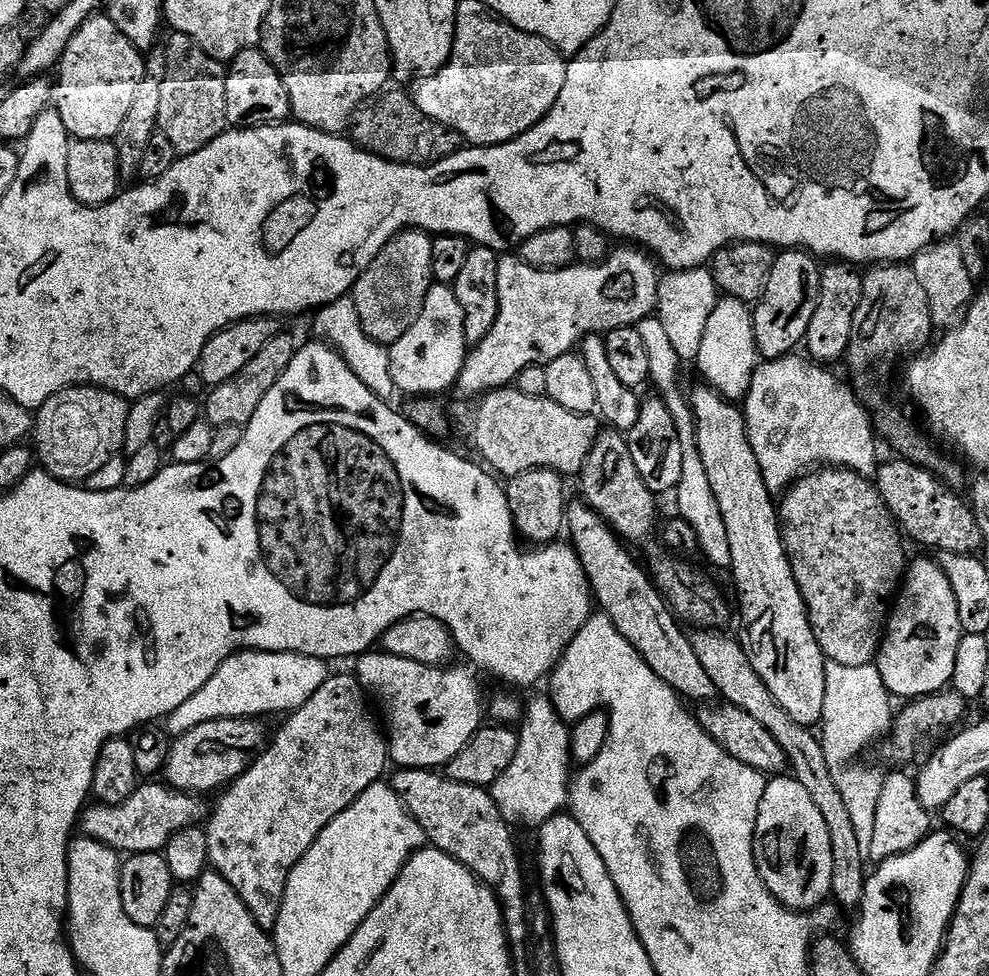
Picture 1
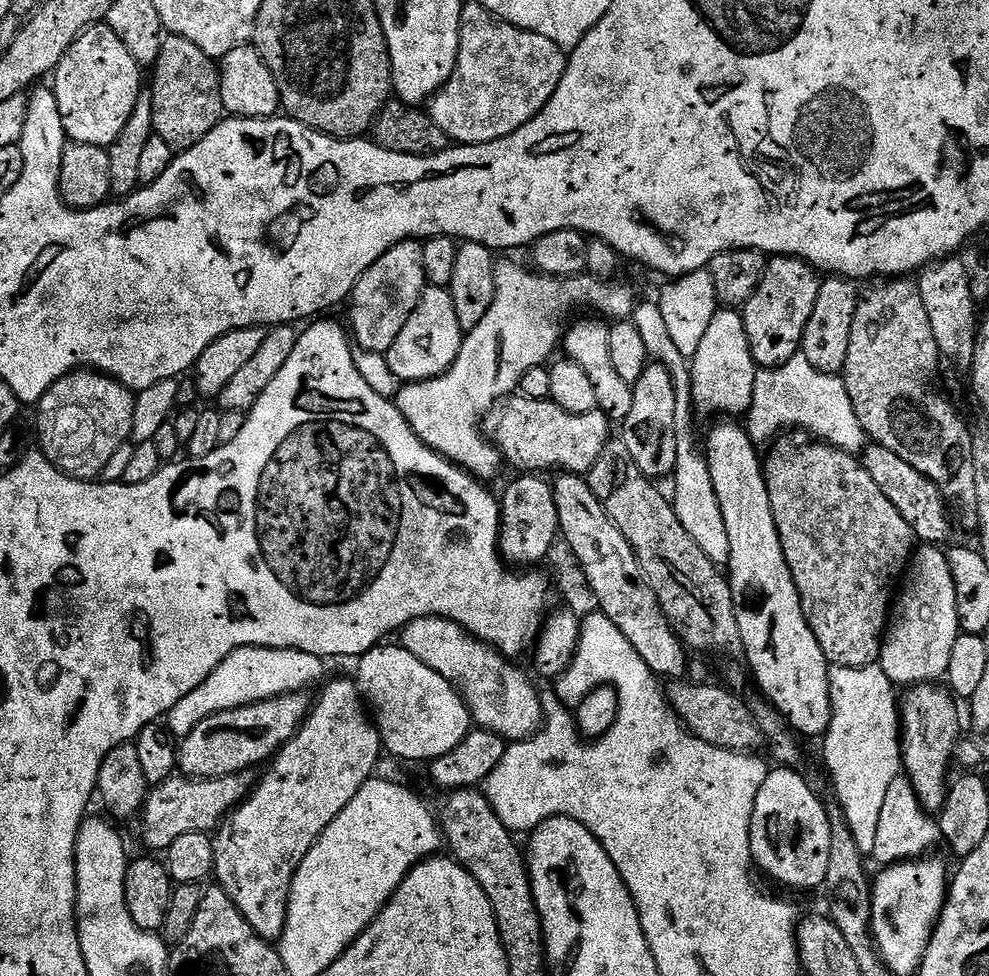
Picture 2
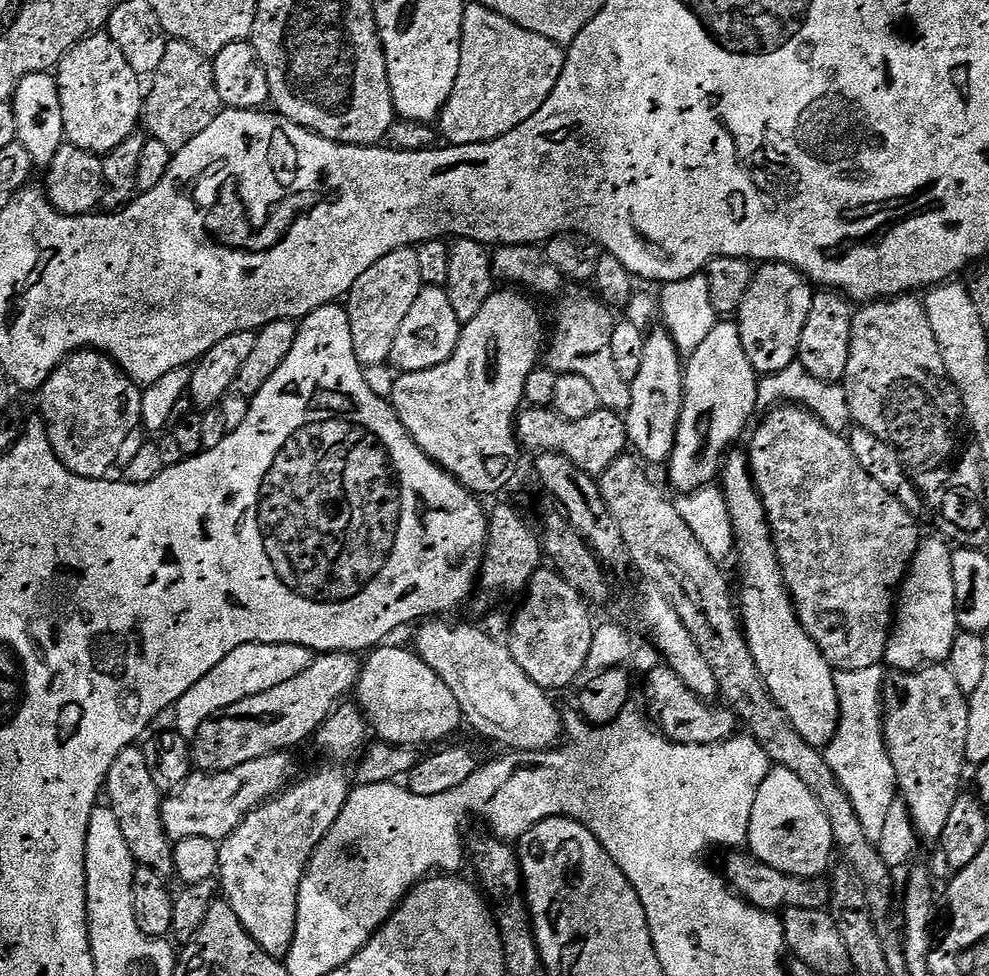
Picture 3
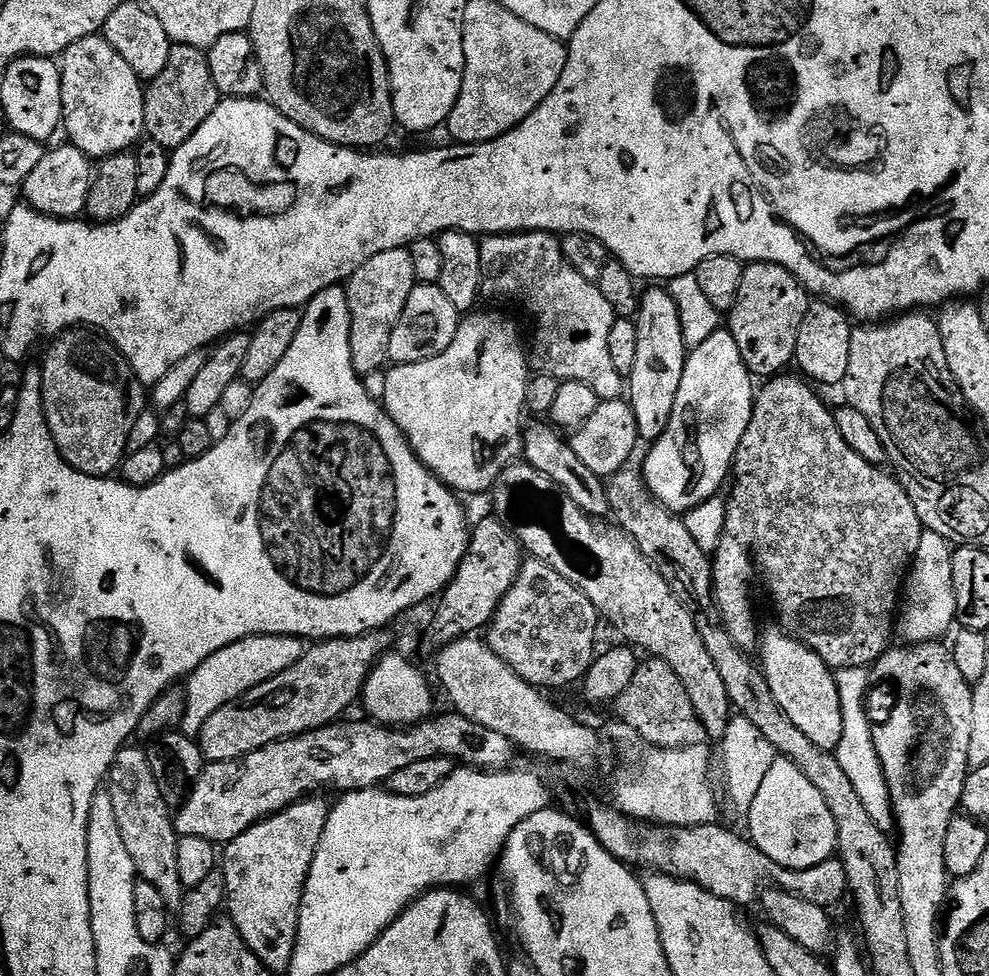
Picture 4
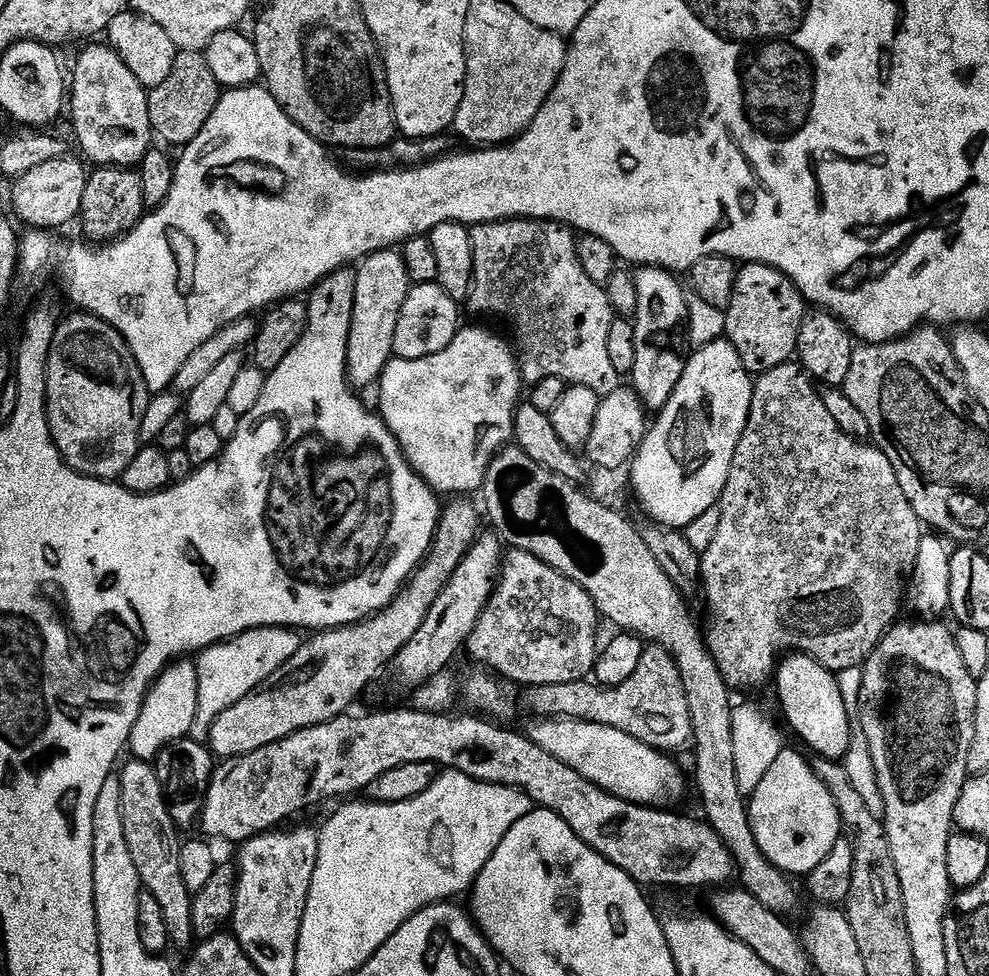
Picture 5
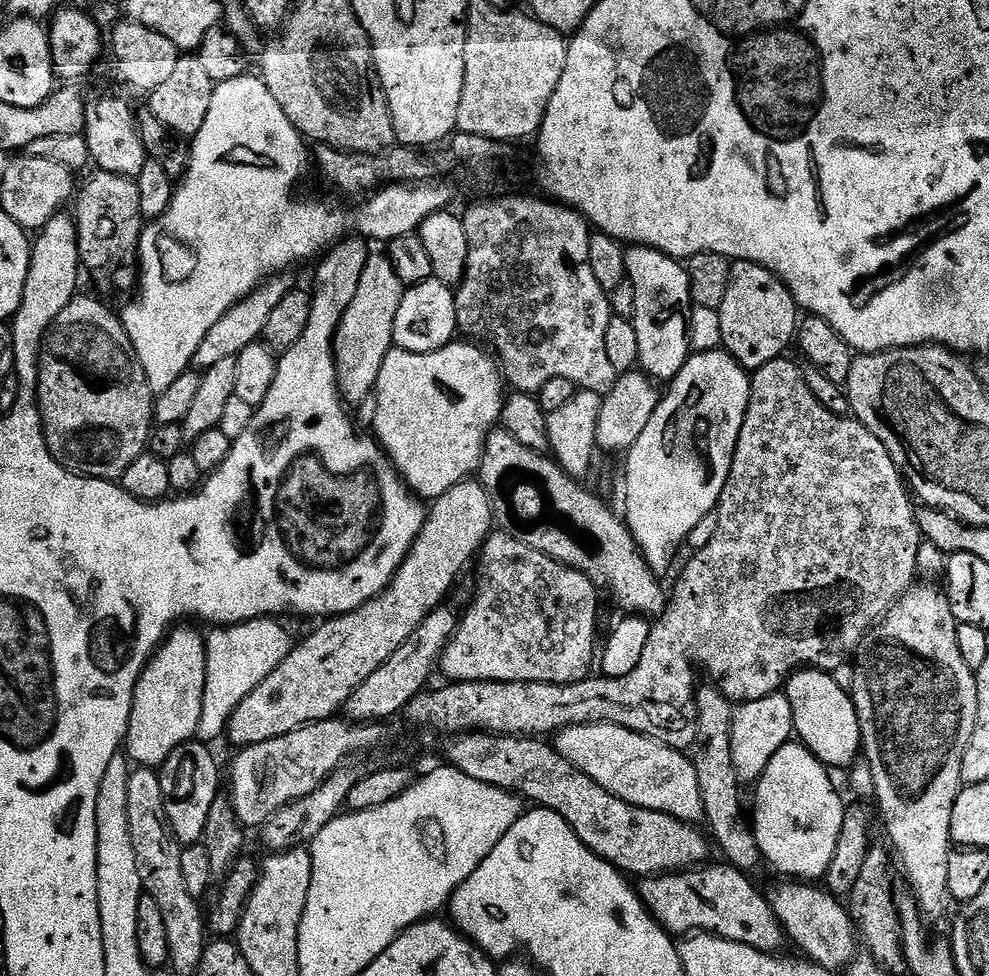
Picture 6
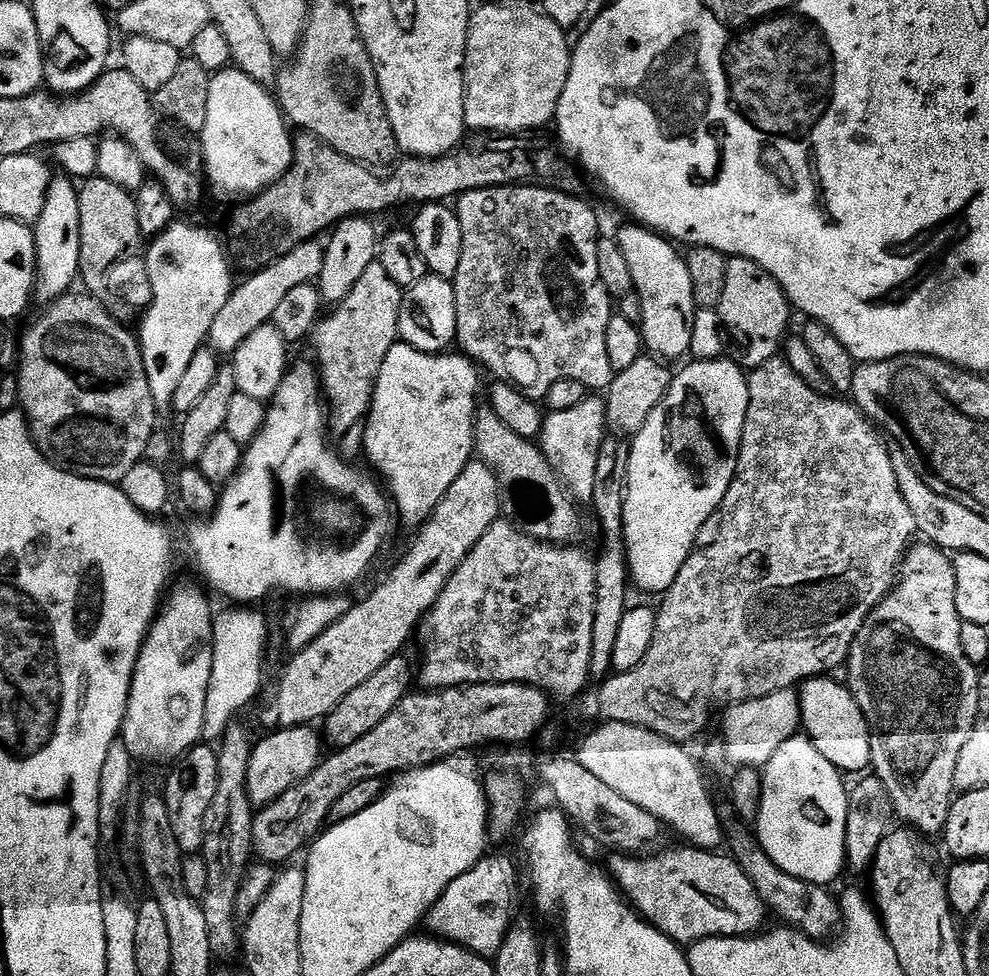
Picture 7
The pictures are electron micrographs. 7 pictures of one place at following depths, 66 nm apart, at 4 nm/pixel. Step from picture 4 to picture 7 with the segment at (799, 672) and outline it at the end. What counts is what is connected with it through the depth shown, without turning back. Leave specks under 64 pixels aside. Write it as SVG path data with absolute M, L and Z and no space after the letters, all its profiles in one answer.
M813 678L799 685L798 695L800 697L800 723L803 731L808 739L814 742L814 746L818 746L818 750L825 756L826 762L830 762L844 774L860 771L860 773L863 773L872 763L870 730L858 702L852 696L851 690L831 678Z

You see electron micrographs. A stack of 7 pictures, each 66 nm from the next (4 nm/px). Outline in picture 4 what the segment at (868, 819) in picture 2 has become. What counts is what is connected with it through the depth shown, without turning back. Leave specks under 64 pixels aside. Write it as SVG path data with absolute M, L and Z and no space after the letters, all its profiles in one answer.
M843 668L835 673L836 685L839 688L839 701L842 704L843 730L842 740L835 750L835 758L842 766L846 776L853 783L867 814L874 819L876 825L885 827L894 818L892 796L889 794L889 784L886 782L881 759L878 758L877 747L874 744L874 724L870 722L865 710L864 700L871 685L869 671L864 668Z

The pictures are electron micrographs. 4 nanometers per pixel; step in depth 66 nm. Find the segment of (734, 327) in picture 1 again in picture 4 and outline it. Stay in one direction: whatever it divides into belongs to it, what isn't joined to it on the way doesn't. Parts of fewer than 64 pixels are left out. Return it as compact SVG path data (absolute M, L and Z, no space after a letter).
M731 332L710 334L702 346L689 351L668 429L654 441L652 453L642 463L644 481L665 508L685 514L720 492L720 483L729 479L742 434L750 426L752 383L754 377L742 362Z

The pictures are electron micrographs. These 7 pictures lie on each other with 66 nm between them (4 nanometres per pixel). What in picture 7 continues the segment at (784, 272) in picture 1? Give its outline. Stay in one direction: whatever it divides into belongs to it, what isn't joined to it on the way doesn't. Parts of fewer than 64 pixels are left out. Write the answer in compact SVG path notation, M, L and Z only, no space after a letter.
M734 256L726 266L726 286L722 289L722 302L719 306L720 323L727 339L736 343L734 359L741 368L751 370L762 366L762 362L770 362L781 355L784 341L789 335L788 319L794 316L794 309L788 302L788 295L778 286L778 282L758 262L750 258Z

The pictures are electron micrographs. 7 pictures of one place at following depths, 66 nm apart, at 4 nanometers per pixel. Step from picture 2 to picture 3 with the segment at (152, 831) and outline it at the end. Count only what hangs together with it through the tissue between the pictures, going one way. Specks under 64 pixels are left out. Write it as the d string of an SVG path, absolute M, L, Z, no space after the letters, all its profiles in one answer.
M285 750L266 754L266 758L254 758L254 762L242 762L242 766L234 766L234 770L193 771L179 790L163 797L160 805L162 826L168 839L175 842L197 836L217 842L225 840L248 817L248 813L293 783L297 772L292 755L291 751Z

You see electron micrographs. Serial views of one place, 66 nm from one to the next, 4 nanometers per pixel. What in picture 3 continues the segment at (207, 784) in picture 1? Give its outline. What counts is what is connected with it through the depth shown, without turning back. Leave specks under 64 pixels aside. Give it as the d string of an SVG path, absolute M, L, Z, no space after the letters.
M326 652L312 658L310 666L306 666L306 670L302 670L296 678L226 706L220 713L202 722L202 726L198 726L198 734L191 736L193 765L201 772L234 770L234 766L242 766L242 762L254 762L254 758L266 758L266 754L295 749L295 744L302 743L307 736L309 739L347 697L344 695L355 689L361 665L361 657L355 652Z

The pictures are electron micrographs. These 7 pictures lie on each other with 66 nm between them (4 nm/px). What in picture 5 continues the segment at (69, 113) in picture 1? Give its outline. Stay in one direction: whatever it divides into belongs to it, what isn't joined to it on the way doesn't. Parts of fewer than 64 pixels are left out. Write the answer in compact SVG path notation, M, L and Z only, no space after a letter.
M92 42L89 48L80 52L76 60L76 69L70 72L70 112L72 108L72 128L76 131L76 140L84 151L85 161L93 160L96 166L114 168L136 168L144 155L154 144L154 133L150 126L150 110L148 109L148 93L140 85L138 78L130 74L130 66L118 58L118 54L110 46L100 42Z

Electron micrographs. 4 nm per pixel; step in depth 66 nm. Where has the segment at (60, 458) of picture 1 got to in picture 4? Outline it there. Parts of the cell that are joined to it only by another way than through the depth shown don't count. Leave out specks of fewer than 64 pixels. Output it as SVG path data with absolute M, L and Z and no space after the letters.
M83 327L74 328L60 333L59 336L51 341L51 344L52 349L45 354L44 364L42 363L44 374L44 417L50 426L50 434L54 438L56 445L60 447L62 458L74 470L78 470L87 476L111 477L124 462L124 457L128 452L130 430L134 430L134 422L138 422L138 414L146 411L146 386L136 377L134 370L128 364L127 358L116 349L115 344L107 336L95 330L85 330Z

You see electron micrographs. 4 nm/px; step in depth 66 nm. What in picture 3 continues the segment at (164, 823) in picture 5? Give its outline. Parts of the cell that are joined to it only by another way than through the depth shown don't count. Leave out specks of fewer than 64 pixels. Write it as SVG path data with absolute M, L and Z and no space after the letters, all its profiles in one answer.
M139 746L123 748L114 762L110 762L106 781L107 807L114 810L114 818L118 818L118 827L126 838L126 846L130 846L130 854L141 868L154 870L162 878L173 875L172 857L173 841L168 839L162 826L160 805L162 794L158 786L154 786L154 778L150 778L150 770L146 766L146 758L142 758Z

